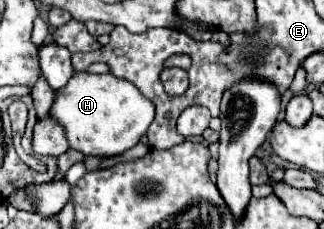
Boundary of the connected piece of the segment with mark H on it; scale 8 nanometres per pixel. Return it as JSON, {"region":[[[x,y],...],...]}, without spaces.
{"region":[[[76,73],[62,91],[56,91],[50,113],[66,129],[70,147],[86,157],[114,157],[132,149],[154,121],[152,101],[130,81],[118,79],[112,73]]]}

